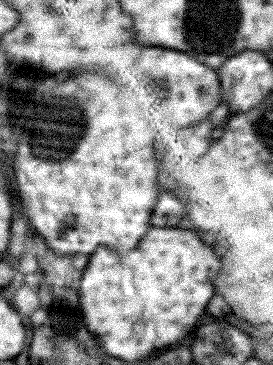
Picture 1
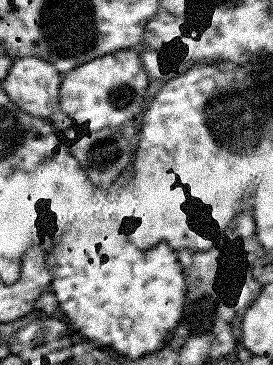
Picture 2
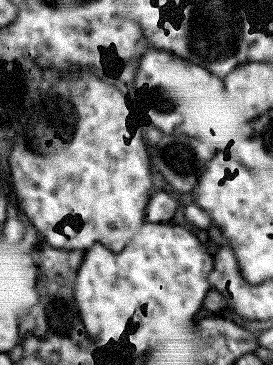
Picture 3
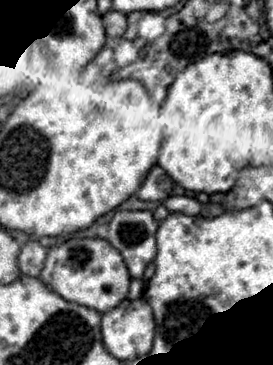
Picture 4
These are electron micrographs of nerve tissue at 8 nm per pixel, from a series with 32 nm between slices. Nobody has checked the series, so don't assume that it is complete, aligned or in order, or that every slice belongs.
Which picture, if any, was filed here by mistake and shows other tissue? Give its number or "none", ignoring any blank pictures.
none

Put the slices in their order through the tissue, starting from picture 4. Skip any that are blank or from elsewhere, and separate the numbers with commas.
4, 1, 2, 3

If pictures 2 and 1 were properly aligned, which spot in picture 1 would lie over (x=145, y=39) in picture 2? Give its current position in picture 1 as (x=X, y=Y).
(x=133, y=35)

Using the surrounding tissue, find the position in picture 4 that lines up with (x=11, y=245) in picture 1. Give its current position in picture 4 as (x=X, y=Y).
(x=101, y=52)

